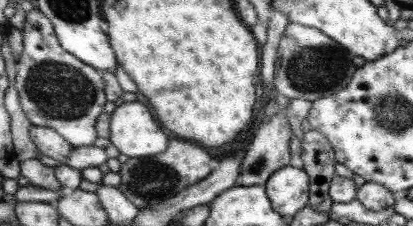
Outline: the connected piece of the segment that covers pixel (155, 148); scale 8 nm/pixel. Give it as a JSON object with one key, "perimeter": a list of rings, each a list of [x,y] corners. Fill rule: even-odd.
{"perimeter":[[[142,99],[133,102],[124,102],[122,105],[110,114],[110,141],[114,147],[117,147],[120,153],[129,158],[148,157],[149,155],[158,155],[166,151],[169,147],[168,135],[162,131],[148,111],[148,107],[142,105]]]}

